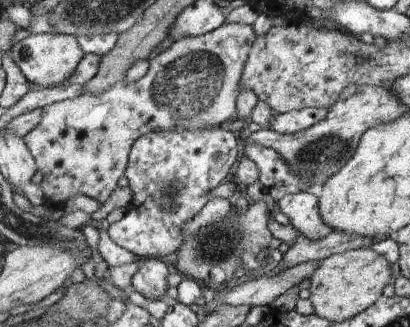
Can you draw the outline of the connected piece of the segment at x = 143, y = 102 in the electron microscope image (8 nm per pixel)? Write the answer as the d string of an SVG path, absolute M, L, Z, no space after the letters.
M226 23L218 27L215 31L206 33L199 37L186 37L174 41L167 49L157 54L149 61L149 68L147 73L136 81L127 83L126 79L119 81L117 85L103 91L103 93L89 93L81 94L75 99L68 99L62 102L52 103L43 108L43 119L41 123L32 129L26 135L26 142L30 152L35 158L37 169L42 175L40 186L45 192L45 197L50 206L64 208L65 204L76 195L88 195L101 203L105 203L111 193L117 189L119 179L125 175L127 169L127 162L130 161L130 151L134 147L135 141L140 137L147 135L147 133L159 132L185 132L188 129L197 130L211 126L219 126L220 123L227 121L227 119L237 117L238 111L238 97L242 90L241 84L243 79L243 69L246 68L247 58L250 56L250 49L253 47L258 34L255 33L255 28L252 25L245 25L244 23Z

